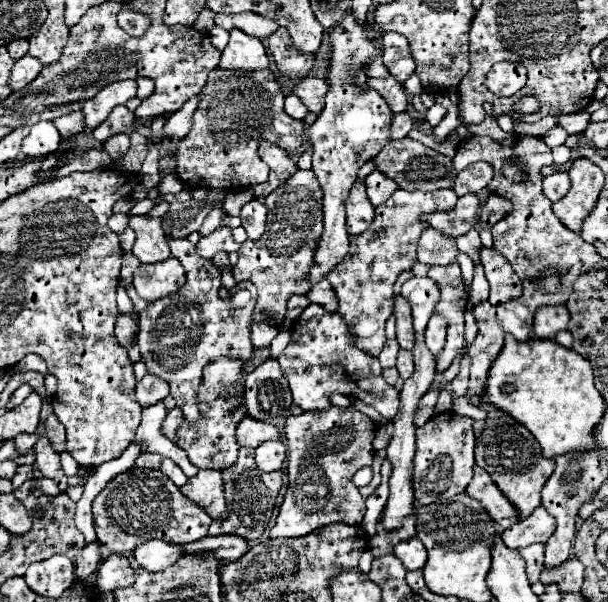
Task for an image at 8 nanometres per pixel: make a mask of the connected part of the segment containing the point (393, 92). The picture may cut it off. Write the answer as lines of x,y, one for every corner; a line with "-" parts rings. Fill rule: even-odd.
389,76
389,78
369,78
363,88
379,92
385,98
385,102
389,104
393,114
407,110
407,94
403,90
403,84
399,84
399,80
395,80
393,76

